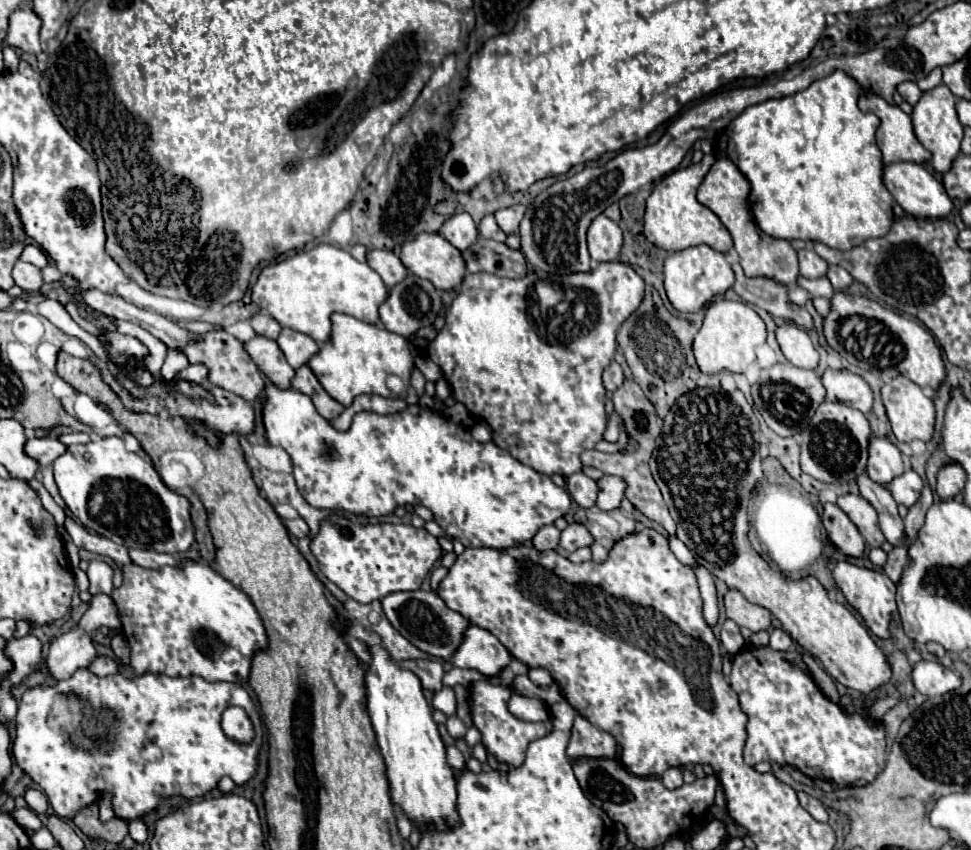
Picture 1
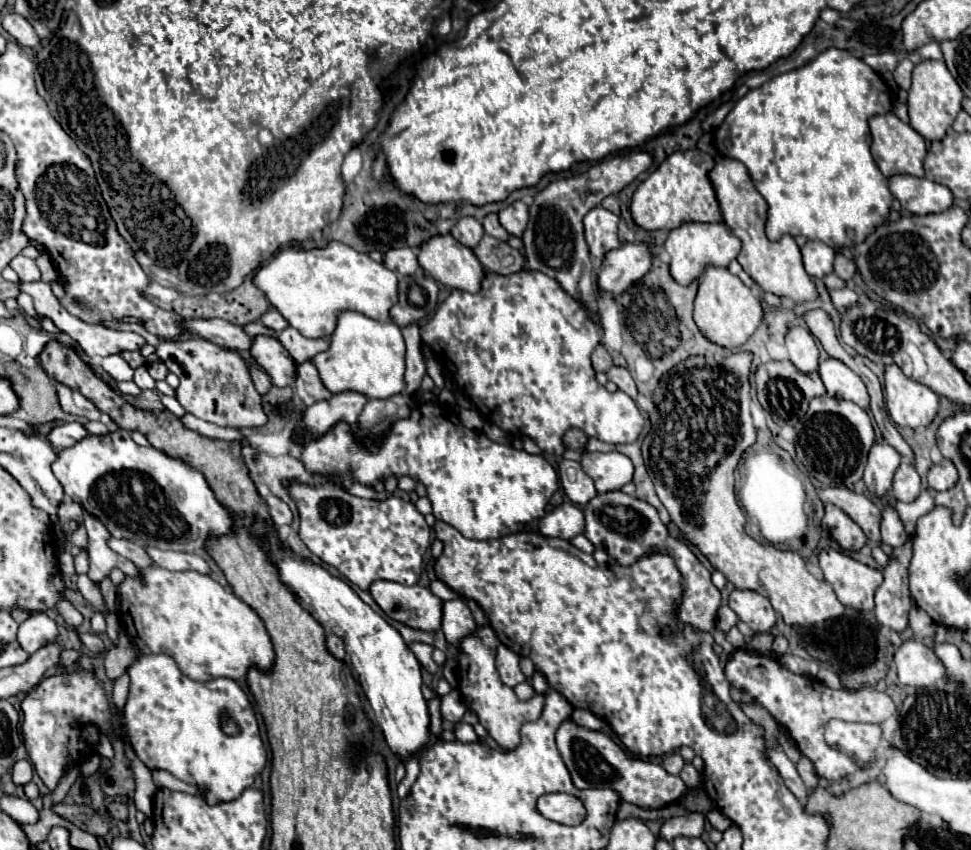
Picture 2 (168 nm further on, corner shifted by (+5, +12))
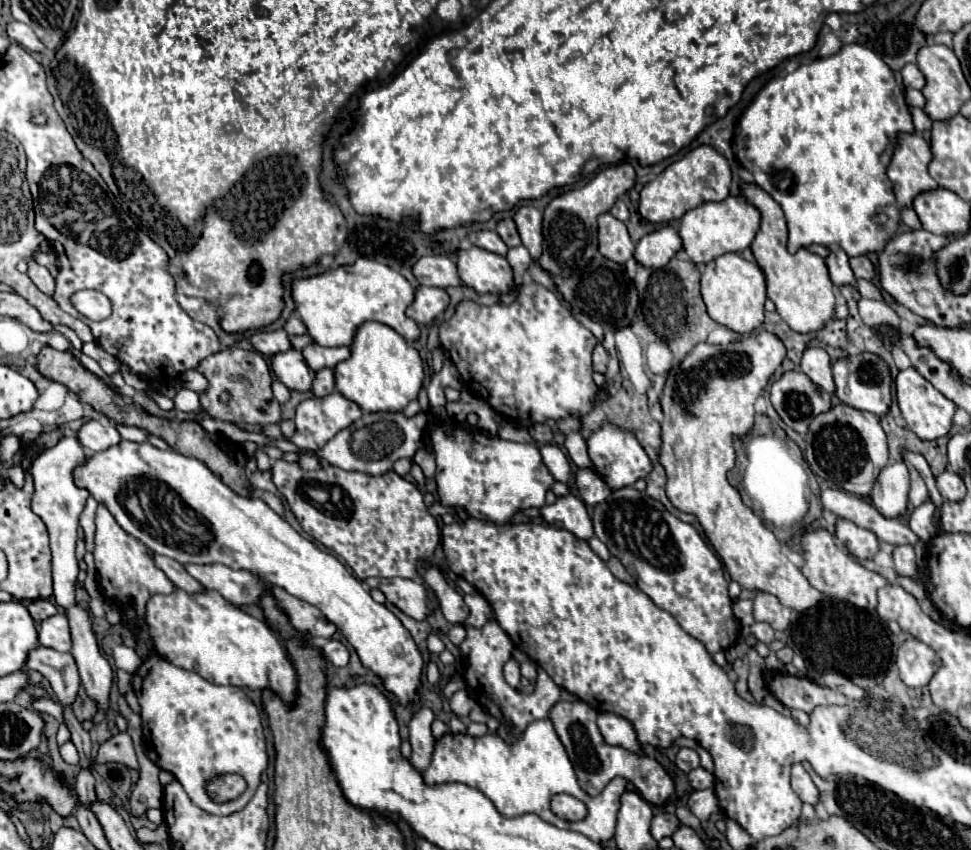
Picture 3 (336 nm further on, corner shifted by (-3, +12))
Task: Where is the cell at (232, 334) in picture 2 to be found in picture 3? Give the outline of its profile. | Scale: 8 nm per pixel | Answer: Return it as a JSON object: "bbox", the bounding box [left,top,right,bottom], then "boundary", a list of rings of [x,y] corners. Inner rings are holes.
{"bbox":[251,329,293,355],"boundary":[[[279,329],[279,331],[259,331],[251,337],[251,343],[253,347],[263,353],[263,355],[277,355],[281,351],[289,351],[293,349],[291,347],[291,341],[289,341],[289,335],[285,329]]]}

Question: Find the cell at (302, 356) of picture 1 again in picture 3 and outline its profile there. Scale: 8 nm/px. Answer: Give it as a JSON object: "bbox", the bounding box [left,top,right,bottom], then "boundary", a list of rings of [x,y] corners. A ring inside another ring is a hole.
{"bbox":[303,343,351,371],"boundary":[[[317,343],[307,345],[303,349],[303,357],[313,371],[319,371],[325,367],[335,369],[335,365],[345,361],[349,355],[351,355],[351,351],[347,347],[321,347]]]}

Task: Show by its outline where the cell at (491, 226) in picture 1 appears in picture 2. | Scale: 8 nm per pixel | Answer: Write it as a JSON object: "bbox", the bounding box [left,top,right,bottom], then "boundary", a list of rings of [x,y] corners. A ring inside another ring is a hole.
{"bbox":[483,213,509,241],"boundary":[[[489,213],[489,215],[483,219],[483,227],[485,227],[485,233],[487,233],[487,235],[493,235],[493,237],[497,237],[497,239],[501,239],[501,241],[507,241],[507,237],[509,237],[509,233],[501,227],[501,223],[499,223],[499,219],[497,219],[497,213]]]}

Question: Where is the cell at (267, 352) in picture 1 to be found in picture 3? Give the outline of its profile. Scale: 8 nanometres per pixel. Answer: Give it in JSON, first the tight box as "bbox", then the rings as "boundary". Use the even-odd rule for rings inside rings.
{"bbox":[273,351,315,391],"boundary":[[[285,351],[273,357],[273,373],[277,379],[291,391],[309,391],[315,379],[315,373],[307,367],[301,351]]]}

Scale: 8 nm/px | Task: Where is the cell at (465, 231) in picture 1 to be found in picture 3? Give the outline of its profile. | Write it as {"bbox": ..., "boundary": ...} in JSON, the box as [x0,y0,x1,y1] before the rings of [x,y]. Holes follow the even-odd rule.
{"bbox":[469,231,509,257],"boundary":[[[495,231],[469,233],[469,241],[471,241],[475,247],[481,247],[481,249],[485,249],[485,251],[491,251],[491,253],[497,253],[497,255],[503,255],[503,257],[507,255],[507,249],[509,249]]]}

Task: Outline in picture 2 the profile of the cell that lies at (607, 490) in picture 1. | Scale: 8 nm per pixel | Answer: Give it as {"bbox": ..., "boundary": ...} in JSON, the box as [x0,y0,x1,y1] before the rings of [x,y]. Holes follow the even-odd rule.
{"bbox":[581,451,633,493],"boundary":[[[609,451],[609,453],[583,453],[581,465],[585,473],[595,481],[597,493],[609,493],[621,489],[633,477],[633,463],[629,457]]]}

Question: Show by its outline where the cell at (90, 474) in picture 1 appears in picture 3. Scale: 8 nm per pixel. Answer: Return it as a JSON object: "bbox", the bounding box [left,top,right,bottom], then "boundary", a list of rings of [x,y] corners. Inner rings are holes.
{"bbox":[75,441,423,703],"boundary":[[[121,441],[119,445],[95,453],[83,465],[79,465],[75,469],[75,483],[87,489],[97,503],[105,505],[113,513],[115,521],[129,535],[145,543],[153,553],[171,557],[181,565],[223,563],[231,569],[245,569],[257,575],[259,579],[285,589],[289,595],[319,607],[321,613],[333,625],[337,625],[345,639],[355,647],[361,663],[383,679],[387,691],[391,691],[401,703],[407,703],[417,697],[423,659],[415,641],[411,639],[407,629],[403,629],[403,623],[385,605],[373,601],[361,581],[355,579],[337,557],[321,551],[315,543],[301,537],[259,497],[241,497],[231,491],[199,459],[185,457],[177,451],[161,451],[151,443]]]}

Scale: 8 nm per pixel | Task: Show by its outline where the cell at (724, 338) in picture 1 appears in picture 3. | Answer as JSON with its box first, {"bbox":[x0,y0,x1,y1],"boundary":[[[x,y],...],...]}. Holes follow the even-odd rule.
{"bbox":[701,253,765,333],"boundary":[[[725,253],[709,261],[701,273],[701,295],[707,305],[707,313],[713,321],[737,331],[751,333],[763,323],[763,303],[765,295],[765,275],[755,261],[745,261],[739,253]]]}

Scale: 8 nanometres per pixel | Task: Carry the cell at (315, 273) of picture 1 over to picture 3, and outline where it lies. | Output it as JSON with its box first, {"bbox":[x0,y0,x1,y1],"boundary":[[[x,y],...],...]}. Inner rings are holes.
{"bbox":[293,257,421,347],"boundary":[[[359,257],[353,265],[337,267],[335,271],[327,271],[311,279],[293,281],[293,301],[297,311],[309,335],[323,347],[351,347],[357,327],[365,321],[379,321],[395,329],[405,341],[417,341],[421,327],[405,315],[405,309],[413,303],[413,299],[415,289],[401,273],[367,257]]]}

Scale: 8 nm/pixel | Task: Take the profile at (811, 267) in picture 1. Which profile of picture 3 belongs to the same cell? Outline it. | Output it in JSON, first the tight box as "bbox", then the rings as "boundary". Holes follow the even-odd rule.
{"bbox":[825,245,857,287],"boundary":[[[837,245],[831,247],[831,255],[825,259],[827,267],[829,267],[829,275],[831,275],[831,281],[841,287],[841,285],[855,285],[857,279],[849,267],[849,257],[843,249],[839,249]]]}

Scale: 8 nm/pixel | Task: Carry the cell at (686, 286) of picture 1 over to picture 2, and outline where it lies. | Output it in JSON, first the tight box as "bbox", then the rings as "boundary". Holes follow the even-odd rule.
{"bbox":[665,223,741,285],"boundary":[[[683,223],[681,227],[677,227],[669,233],[669,237],[665,241],[665,249],[671,257],[671,263],[669,263],[671,277],[679,285],[691,285],[693,281],[697,281],[699,275],[703,275],[703,269],[707,269],[707,265],[727,267],[729,261],[733,261],[739,255],[741,243],[723,223],[715,223],[715,225]]]}

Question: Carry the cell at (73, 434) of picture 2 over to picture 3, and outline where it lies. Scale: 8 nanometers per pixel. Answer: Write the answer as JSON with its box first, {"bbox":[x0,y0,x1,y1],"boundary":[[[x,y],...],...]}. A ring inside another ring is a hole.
{"bbox":[77,421,121,451],"boundary":[[[87,421],[79,433],[77,433],[79,441],[83,447],[87,447],[89,451],[105,451],[111,445],[117,445],[121,441],[121,435],[117,431],[115,425],[103,427],[97,421]]]}

